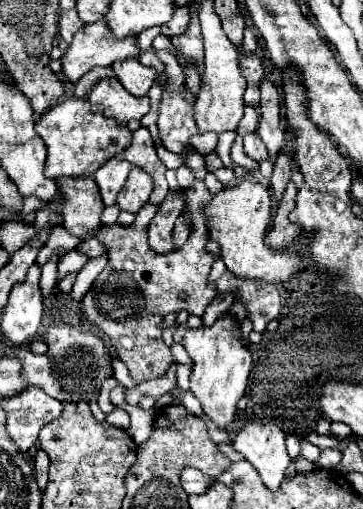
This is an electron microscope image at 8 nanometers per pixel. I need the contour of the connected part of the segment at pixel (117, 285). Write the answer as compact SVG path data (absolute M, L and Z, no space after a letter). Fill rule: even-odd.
M195 179L192 187L186 191L186 196L188 213L194 227L190 239L184 243L182 249L176 249L176 251L170 251L170 253L164 253L164 255L154 253L150 249L150 245L148 245L148 225L158 211L158 205L154 205L150 201L136 213L134 225L124 227L120 223L114 223L114 225L102 225L96 231L96 239L108 249L108 265L96 277L96 281L92 283L90 291L84 295L80 305L82 305L84 317L102 331L102 337L106 337L110 341L116 357L128 367L128 373L134 379L134 383L156 379L156 377L164 375L164 371L174 363L170 349L162 341L162 321L164 321L164 317L168 313L178 313L182 309L192 311L192 315L202 315L206 305L218 293L214 283L208 281L208 273L212 269L214 259L204 251L204 243L208 241L208 219L204 217L204 205L212 199L212 193L206 189L203 180Z

